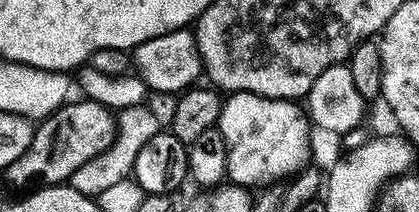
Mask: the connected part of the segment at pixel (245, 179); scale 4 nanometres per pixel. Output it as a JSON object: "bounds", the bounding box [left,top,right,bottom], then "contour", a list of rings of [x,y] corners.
{"bounds":[227,92,311,190],"contour":[[[249,92],[249,100],[243,100],[243,130],[239,144],[233,146],[237,152],[235,162],[231,164],[231,156],[227,156],[228,179],[253,190],[256,184],[268,186],[297,176],[311,160],[310,129],[311,121],[300,103]]]}

